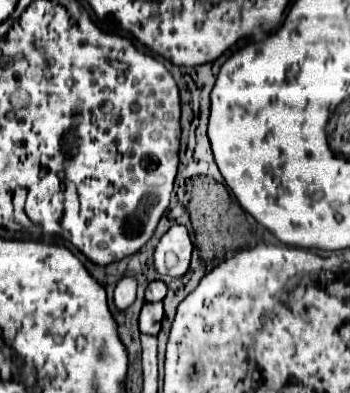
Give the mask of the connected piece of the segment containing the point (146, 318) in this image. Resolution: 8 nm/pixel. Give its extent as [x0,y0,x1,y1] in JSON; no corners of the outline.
[139,303,163,335]

